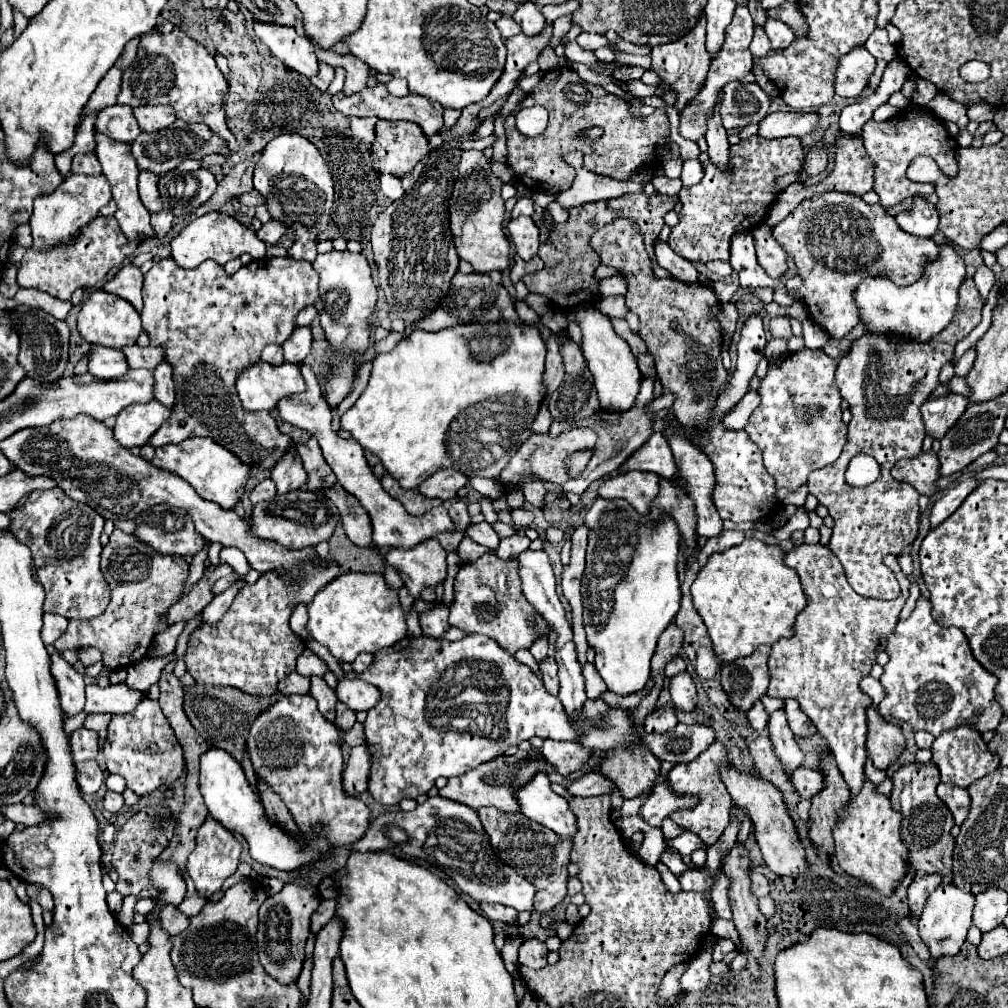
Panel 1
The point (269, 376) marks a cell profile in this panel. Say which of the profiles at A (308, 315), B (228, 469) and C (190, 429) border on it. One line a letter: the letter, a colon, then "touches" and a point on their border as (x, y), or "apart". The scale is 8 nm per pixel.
A: apart
B: apart
C: touches (238, 395)

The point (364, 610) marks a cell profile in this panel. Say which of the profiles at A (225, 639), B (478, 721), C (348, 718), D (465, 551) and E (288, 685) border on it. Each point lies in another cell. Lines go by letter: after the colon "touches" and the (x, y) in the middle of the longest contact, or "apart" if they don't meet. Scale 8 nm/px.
A: touches (322, 586)
B: touches (390, 646)
C: apart
D: apart
E: apart

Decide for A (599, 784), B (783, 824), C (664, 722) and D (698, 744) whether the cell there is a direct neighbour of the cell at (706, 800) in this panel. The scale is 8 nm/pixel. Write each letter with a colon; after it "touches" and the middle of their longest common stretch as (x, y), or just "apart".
A: apart
B: touches (724, 783)
C: apart
D: touches (697, 756)

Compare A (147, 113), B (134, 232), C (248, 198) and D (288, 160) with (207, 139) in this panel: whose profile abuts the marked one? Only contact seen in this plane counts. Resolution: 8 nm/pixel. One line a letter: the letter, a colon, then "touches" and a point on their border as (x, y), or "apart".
A: touches (160, 129)
B: touches (133, 157)
C: apart
D: apart

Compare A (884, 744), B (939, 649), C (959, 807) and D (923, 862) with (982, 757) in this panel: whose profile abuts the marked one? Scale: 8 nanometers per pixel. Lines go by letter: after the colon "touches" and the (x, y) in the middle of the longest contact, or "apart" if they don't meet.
A: apart
B: touches (959, 726)
C: touches (953, 784)
D: touches (938, 770)

